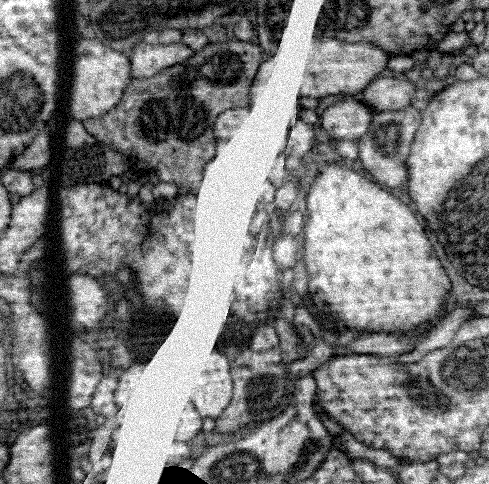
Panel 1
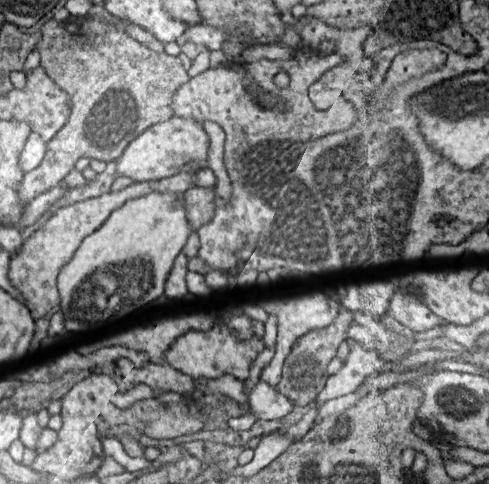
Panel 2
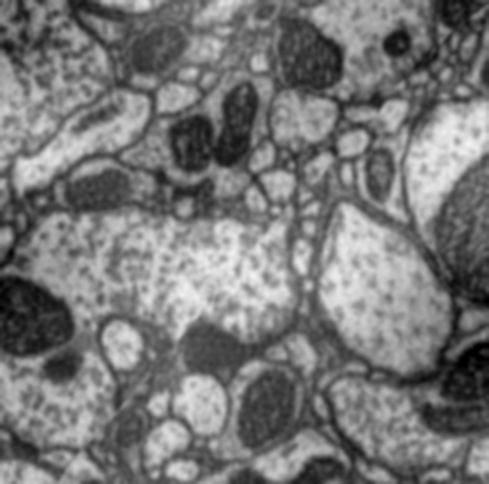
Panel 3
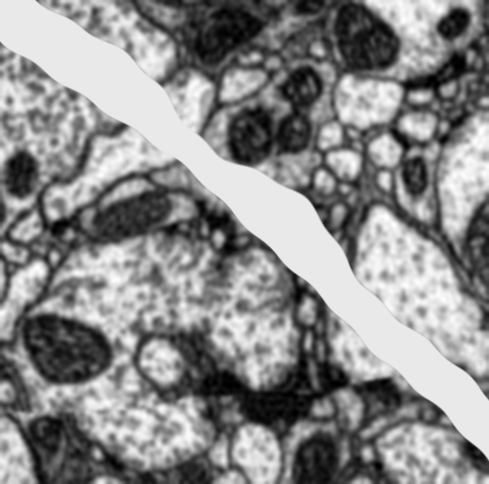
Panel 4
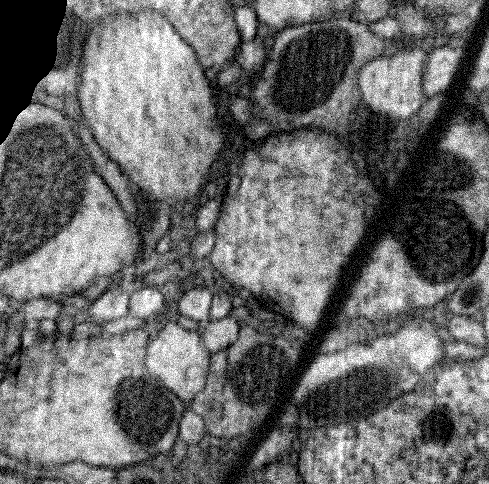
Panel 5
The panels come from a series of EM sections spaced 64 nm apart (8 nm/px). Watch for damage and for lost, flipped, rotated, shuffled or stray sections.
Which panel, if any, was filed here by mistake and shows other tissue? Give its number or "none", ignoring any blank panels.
2

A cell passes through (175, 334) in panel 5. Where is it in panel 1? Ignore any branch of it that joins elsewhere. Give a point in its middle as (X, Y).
(325, 67)

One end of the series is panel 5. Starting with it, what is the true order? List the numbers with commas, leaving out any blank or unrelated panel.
5, 3, 4, 1

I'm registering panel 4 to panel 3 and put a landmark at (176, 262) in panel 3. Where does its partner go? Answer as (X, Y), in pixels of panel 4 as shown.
(215, 283)

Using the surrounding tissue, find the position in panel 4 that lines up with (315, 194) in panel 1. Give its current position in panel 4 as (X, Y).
(359, 224)

